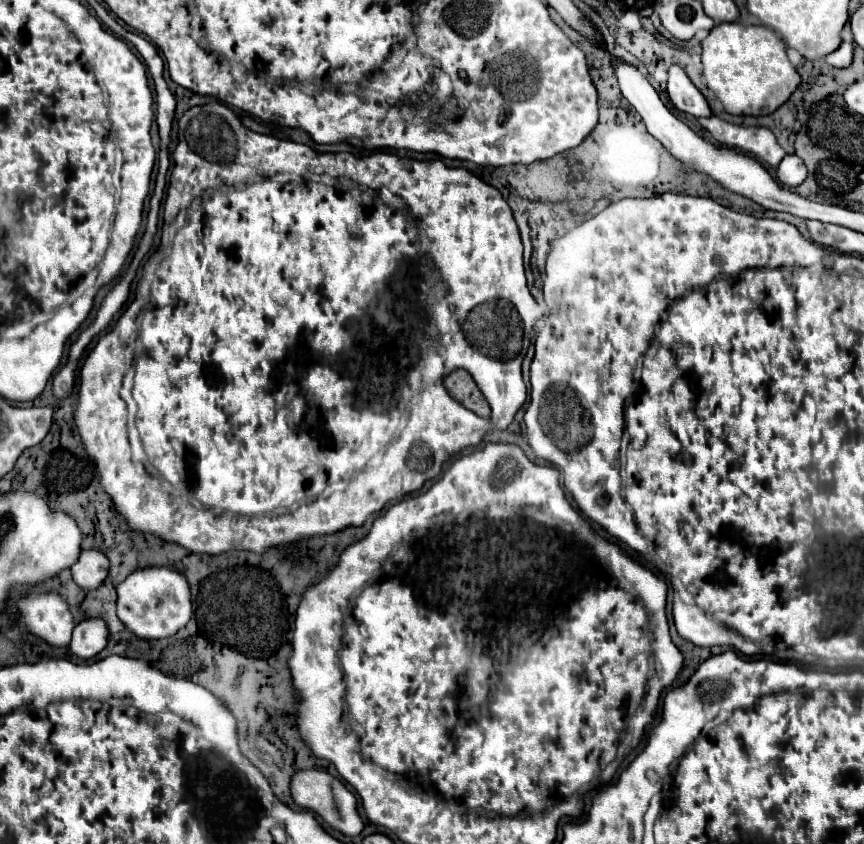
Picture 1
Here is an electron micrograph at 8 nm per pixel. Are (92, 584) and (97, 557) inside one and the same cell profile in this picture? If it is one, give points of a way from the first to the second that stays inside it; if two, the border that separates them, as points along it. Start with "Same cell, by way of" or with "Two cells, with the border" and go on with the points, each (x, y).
Same cell, by way of (93, 571)

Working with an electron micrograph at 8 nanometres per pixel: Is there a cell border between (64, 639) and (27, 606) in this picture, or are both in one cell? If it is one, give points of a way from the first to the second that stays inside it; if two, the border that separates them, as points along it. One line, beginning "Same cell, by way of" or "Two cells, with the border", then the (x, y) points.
Same cell, by way of (44, 631)

